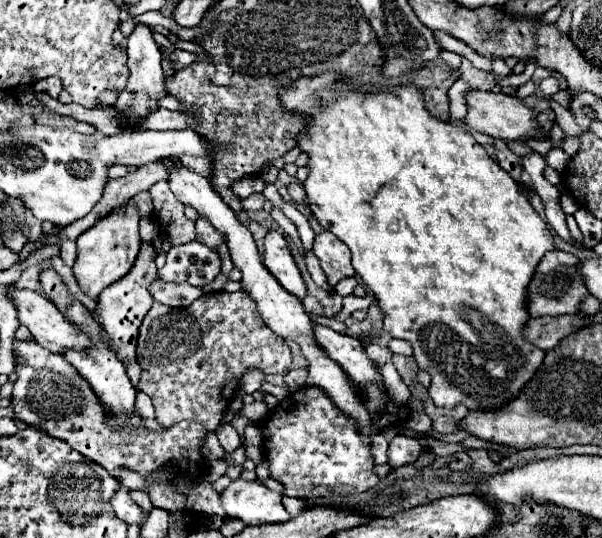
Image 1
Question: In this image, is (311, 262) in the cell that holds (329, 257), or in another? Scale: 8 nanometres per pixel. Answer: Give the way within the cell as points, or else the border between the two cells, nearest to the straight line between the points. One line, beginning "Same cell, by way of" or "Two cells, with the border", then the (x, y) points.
Two cells, with the border (311, 249), (314, 251), (314, 254), (316, 254), (320, 266), (324, 271), (326, 282), (329, 284), (329, 287), (332, 287), (333, 289)

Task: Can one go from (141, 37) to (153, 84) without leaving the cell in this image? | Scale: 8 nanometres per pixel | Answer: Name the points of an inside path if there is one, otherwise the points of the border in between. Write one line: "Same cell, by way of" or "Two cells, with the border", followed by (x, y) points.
Same cell, by way of (149, 78)

